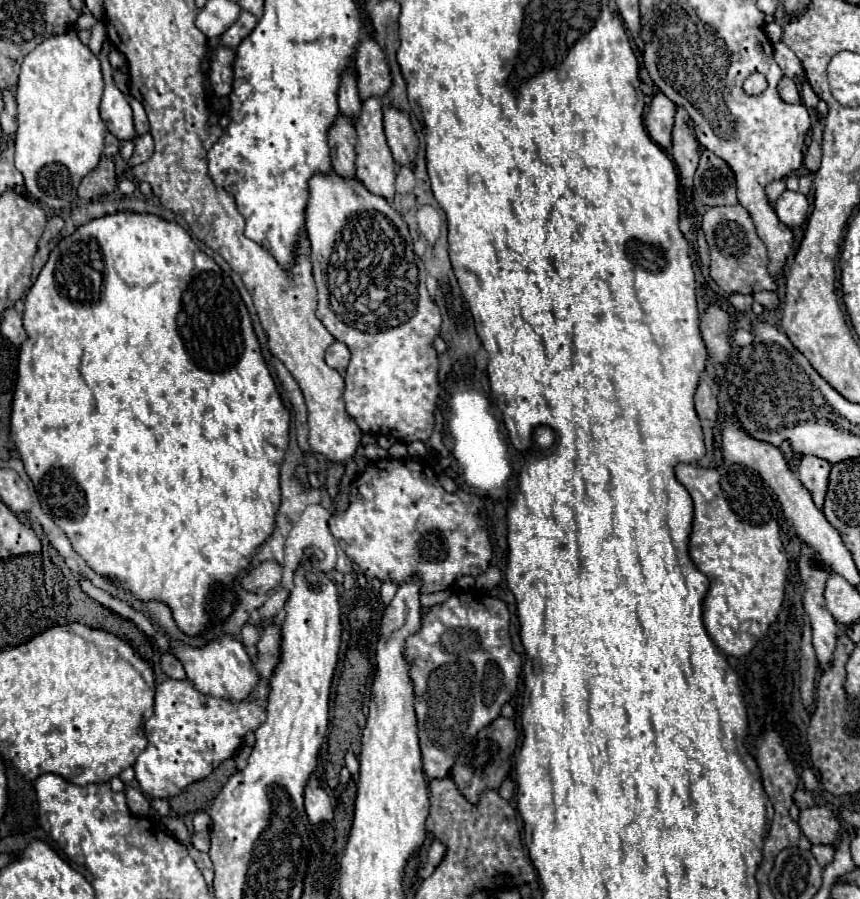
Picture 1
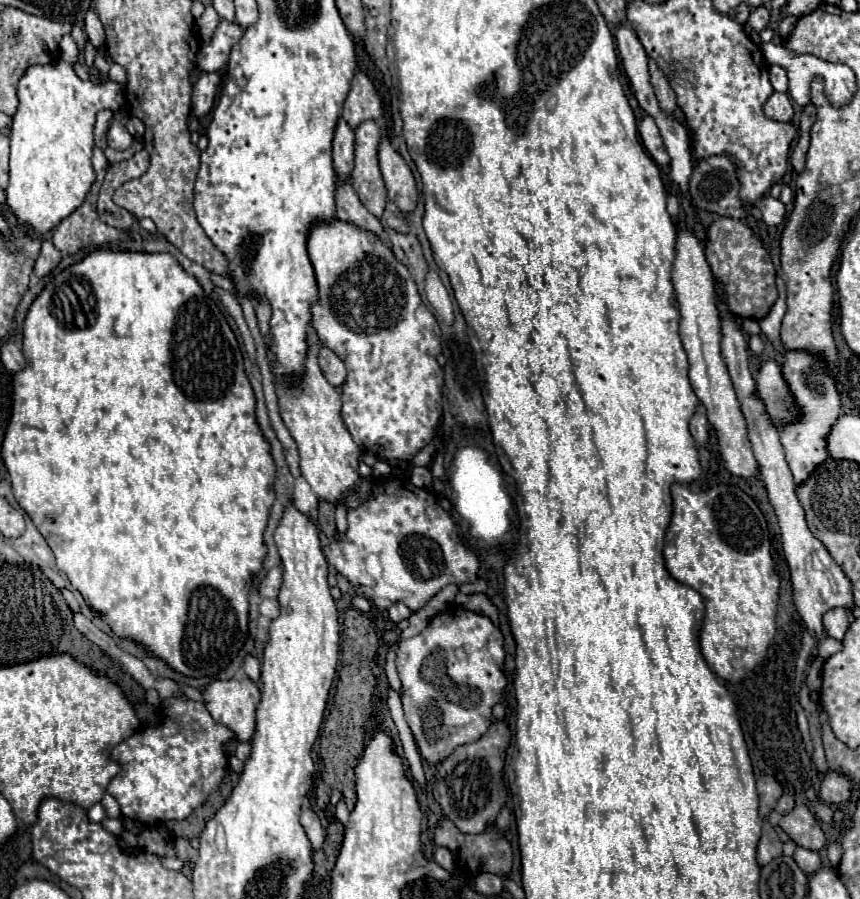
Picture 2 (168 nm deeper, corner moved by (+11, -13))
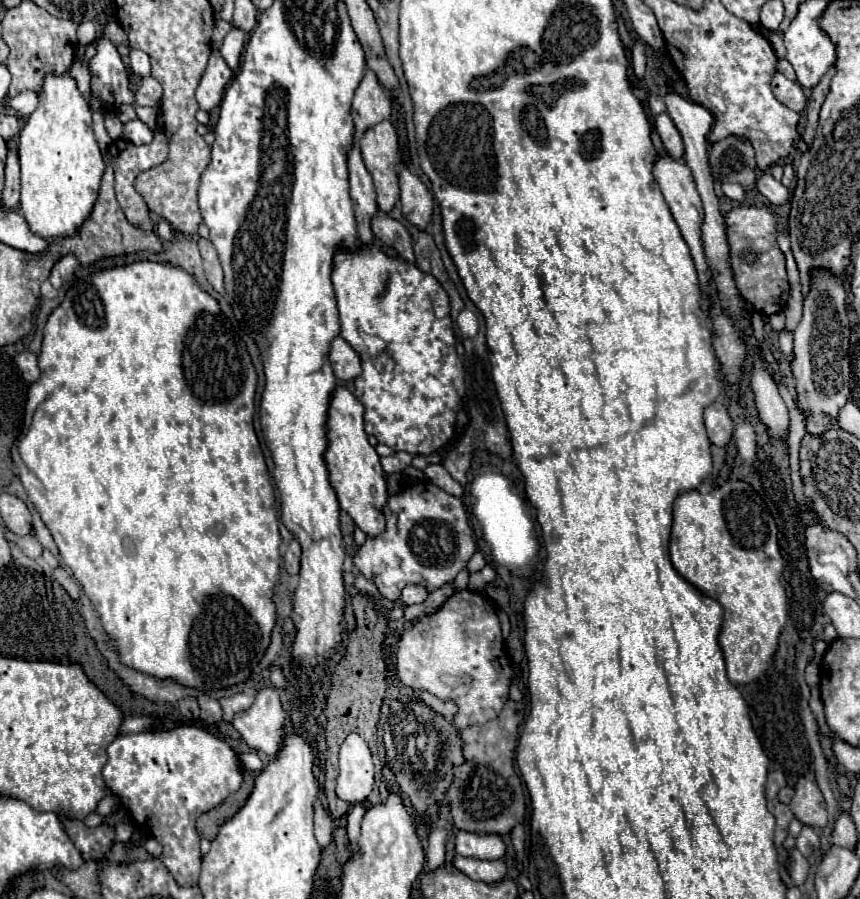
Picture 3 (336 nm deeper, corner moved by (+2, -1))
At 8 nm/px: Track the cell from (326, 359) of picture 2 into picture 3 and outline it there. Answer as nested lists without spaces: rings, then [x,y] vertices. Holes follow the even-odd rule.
[[[337,336],[331,342],[331,350],[329,350],[329,362],[333,366],[335,376],[345,382],[345,380],[353,380],[355,376],[361,374],[361,358],[359,354],[341,338]]]

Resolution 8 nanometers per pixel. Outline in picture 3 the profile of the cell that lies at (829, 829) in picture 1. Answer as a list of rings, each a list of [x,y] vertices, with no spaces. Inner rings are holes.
[[[801,778],[795,786],[795,796],[789,804],[795,818],[811,828],[823,828],[827,824],[827,812],[823,794],[819,792],[815,782]]]

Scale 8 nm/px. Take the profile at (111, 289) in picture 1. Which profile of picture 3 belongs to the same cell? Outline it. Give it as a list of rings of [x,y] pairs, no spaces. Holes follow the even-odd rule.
[[[141,260],[141,262],[133,262],[133,264],[125,264],[125,266],[113,266],[113,268],[105,268],[95,272],[93,276],[75,280],[73,286],[65,292],[63,302],[49,314],[45,330],[43,330],[43,346],[39,352],[39,368],[41,368],[41,376],[39,380],[31,382],[29,386],[29,402],[41,402],[33,414],[33,422],[31,428],[25,436],[14,442],[11,448],[11,456],[13,460],[14,473],[19,477],[29,500],[33,502],[33,506],[37,508],[37,512],[41,514],[43,522],[47,524],[47,528],[53,534],[53,540],[61,552],[63,562],[73,570],[73,576],[77,578],[77,582],[83,586],[83,592],[89,596],[91,604],[97,608],[99,618],[103,622],[105,632],[113,638],[113,646],[119,654],[121,654],[121,662],[125,666],[131,666],[135,670],[141,670],[145,674],[157,676],[157,678],[171,678],[177,680],[185,686],[193,686],[199,688],[203,692],[215,692],[239,682],[245,682],[251,676],[253,666],[261,660],[263,652],[269,646],[269,636],[271,636],[271,628],[275,624],[277,612],[275,612],[275,604],[271,600],[273,594],[273,586],[279,580],[279,564],[281,564],[281,554],[279,554],[279,546],[281,546],[281,536],[279,536],[279,526],[277,526],[277,502],[275,502],[275,492],[269,480],[269,472],[267,472],[267,464],[265,464],[265,456],[261,452],[261,444],[259,438],[255,434],[253,428],[253,412],[255,412],[255,388],[257,388],[257,374],[255,374],[255,366],[249,358],[249,352],[245,348],[245,342],[231,330],[231,324],[227,322],[227,318],[221,314],[219,302],[209,296],[205,290],[199,288],[197,280],[185,272],[181,266],[175,264],[159,264],[159,262],[151,262],[151,260]]]

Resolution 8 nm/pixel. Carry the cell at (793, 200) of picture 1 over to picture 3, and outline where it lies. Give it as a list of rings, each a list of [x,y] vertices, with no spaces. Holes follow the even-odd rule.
[[[769,172],[761,174],[761,178],[755,184],[755,190],[761,192],[771,204],[777,204],[777,206],[785,204],[789,200],[789,190],[781,182],[773,180],[773,176]]]

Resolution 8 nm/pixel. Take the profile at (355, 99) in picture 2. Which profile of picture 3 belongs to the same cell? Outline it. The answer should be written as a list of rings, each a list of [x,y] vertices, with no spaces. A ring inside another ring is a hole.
[[[365,70],[363,80],[359,82],[353,98],[351,110],[355,122],[355,136],[359,138],[369,126],[375,126],[381,120],[391,116],[391,96],[379,86],[377,74],[373,70]]]

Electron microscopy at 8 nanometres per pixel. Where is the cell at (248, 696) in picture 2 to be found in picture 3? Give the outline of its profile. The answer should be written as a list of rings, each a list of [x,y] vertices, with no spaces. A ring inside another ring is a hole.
[[[275,686],[259,688],[251,708],[237,712],[231,724],[251,748],[263,750],[267,756],[277,754],[283,740],[283,726],[287,724],[279,690]]]

